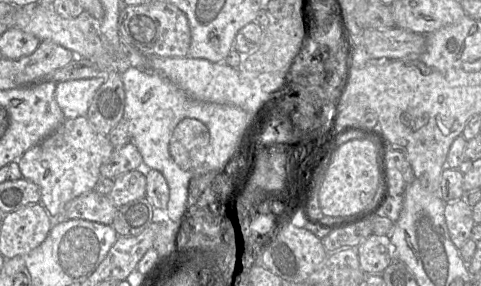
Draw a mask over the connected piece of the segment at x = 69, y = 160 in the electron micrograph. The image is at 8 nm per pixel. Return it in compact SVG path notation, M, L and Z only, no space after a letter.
M79 116L65 119L52 134L24 152L18 164L22 177L39 186L40 203L50 216L57 216L68 201L94 189L101 179L101 165L114 150L108 135L97 131L86 116Z

